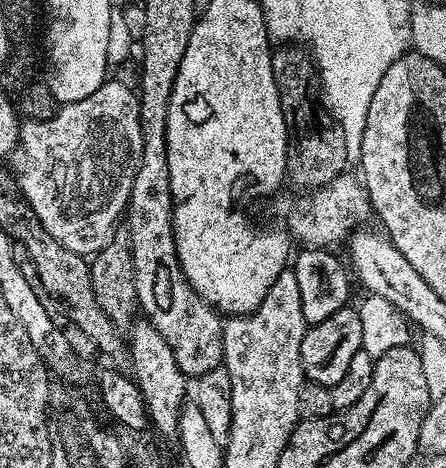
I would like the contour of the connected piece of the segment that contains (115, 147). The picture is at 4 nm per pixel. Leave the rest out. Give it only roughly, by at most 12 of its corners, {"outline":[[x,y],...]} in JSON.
{"outline":[[104,85],[25,120],[20,193],[85,259],[128,207],[140,99]]}

